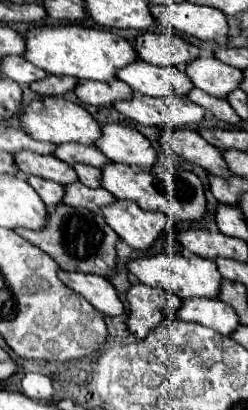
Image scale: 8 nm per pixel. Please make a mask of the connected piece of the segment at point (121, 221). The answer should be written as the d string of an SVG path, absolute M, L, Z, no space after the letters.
M116 201L116 205L102 209L106 223L136 251L148 251L162 231L170 229L164 213L142 211L134 201Z

